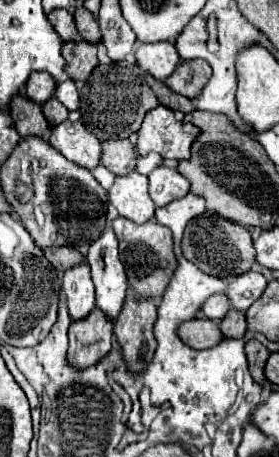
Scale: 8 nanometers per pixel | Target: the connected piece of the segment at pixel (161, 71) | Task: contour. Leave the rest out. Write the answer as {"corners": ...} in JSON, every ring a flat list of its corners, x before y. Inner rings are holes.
{"corners":[[170,41,140,45,140,49,136,51,136,59,144,73,150,73,160,81,170,77,180,63,178,51]]}

